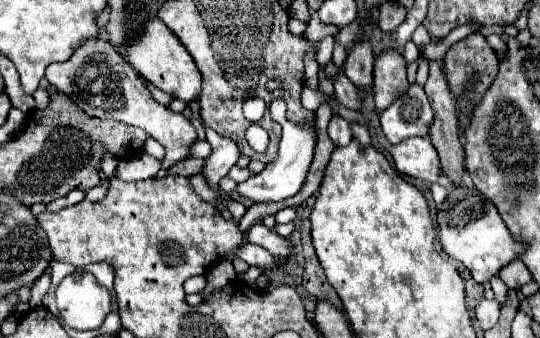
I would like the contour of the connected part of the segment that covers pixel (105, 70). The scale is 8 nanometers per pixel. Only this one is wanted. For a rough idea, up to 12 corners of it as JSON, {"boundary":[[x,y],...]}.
{"boundary":[[86,41],[46,79],[88,115],[144,129],[164,169],[192,123],[156,103],[108,41]]}

